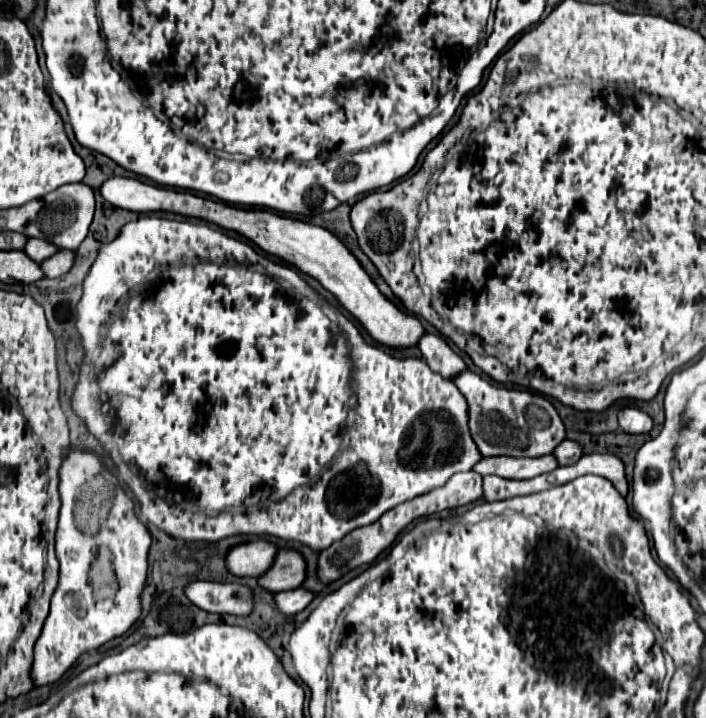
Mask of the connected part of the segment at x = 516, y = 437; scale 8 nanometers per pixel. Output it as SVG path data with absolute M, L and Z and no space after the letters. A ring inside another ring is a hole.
M470 370L456 376L454 384L468 400L470 406L468 424L482 456L514 456L514 458L546 456L552 454L556 446L566 438L566 428L556 408L548 402L548 398L540 394L494 386Z

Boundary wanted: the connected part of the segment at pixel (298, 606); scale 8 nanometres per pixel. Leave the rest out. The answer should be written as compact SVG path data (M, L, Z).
M304 588L276 594L276 604L278 604L280 612L284 612L286 616L294 616L294 614L302 612L312 600L314 600L314 594L310 590L304 590Z

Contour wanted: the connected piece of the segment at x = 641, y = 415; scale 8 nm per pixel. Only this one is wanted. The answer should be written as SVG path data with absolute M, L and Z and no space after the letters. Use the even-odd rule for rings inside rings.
M622 408L618 412L618 422L620 428L628 434L648 434L654 426L652 418L638 408Z

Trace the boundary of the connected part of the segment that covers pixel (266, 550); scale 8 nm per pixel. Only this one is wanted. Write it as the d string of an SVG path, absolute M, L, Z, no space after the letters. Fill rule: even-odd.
M256 540L248 544L234 546L228 552L228 570L234 576L254 576L270 570L270 564L274 562L278 552L278 546L266 540Z

